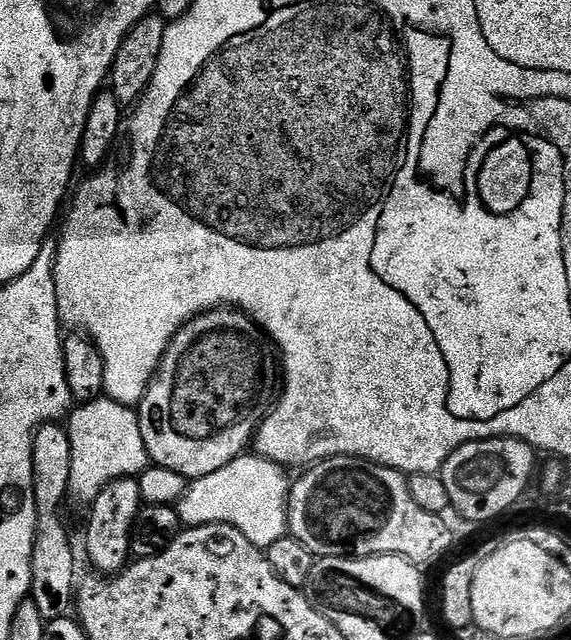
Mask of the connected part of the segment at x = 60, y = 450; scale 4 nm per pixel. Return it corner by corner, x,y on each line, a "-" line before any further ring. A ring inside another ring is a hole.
58,423
43,425
34,432
32,443
32,483
34,484
34,498
36,499
37,529
34,536
32,563
30,564
31,592
30,599
36,603
40,615
46,622
62,618
69,614
76,595
76,559
67,529
64,527
57,511
62,500
67,500
70,491
70,476
76,460
76,449
70,446
70,437
62,430

